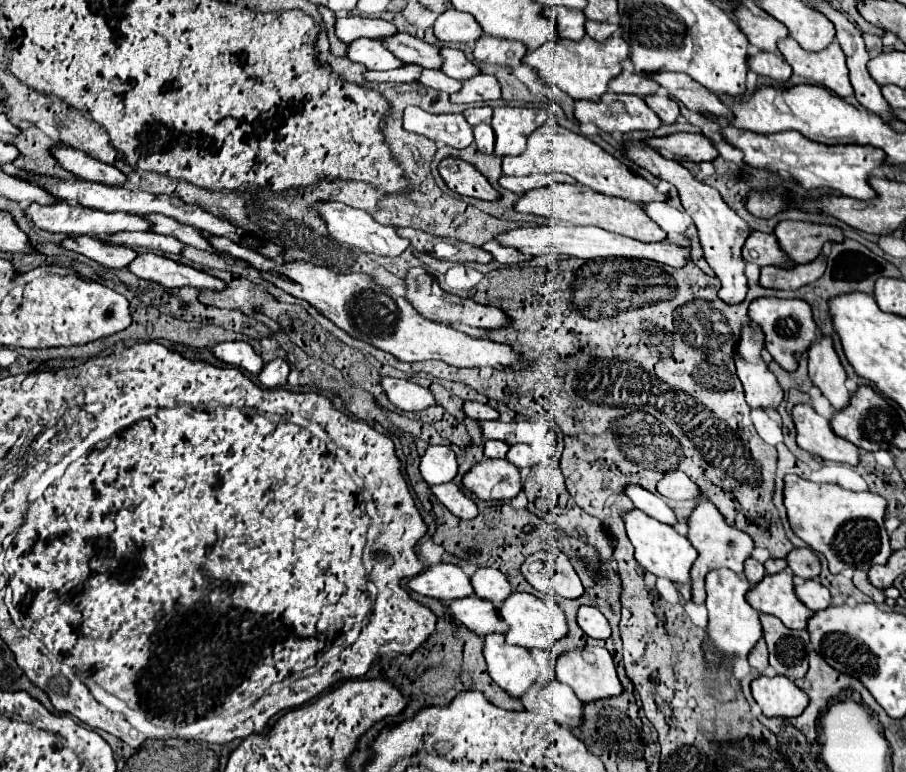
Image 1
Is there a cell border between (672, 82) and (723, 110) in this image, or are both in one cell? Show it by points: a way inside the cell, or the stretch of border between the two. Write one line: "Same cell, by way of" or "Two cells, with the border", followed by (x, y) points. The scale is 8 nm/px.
Same cell, by way of (675, 93)

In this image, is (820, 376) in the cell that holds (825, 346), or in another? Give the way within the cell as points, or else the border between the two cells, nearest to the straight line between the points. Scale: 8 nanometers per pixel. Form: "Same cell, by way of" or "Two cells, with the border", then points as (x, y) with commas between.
Same cell, by way of (821, 372)

